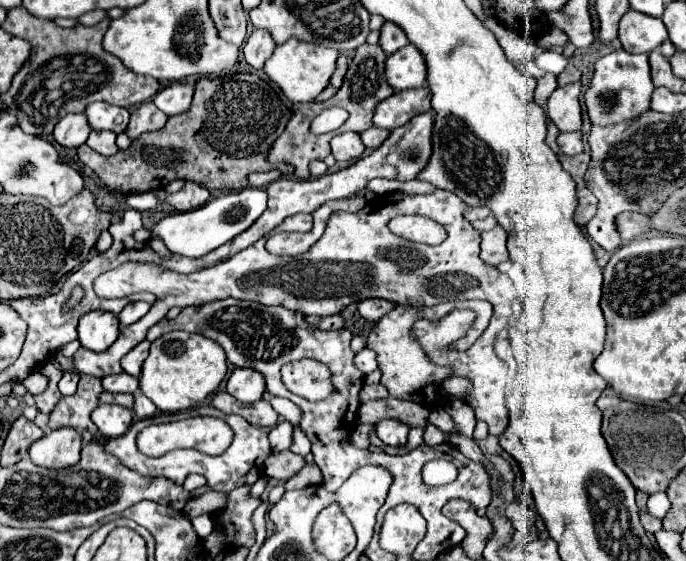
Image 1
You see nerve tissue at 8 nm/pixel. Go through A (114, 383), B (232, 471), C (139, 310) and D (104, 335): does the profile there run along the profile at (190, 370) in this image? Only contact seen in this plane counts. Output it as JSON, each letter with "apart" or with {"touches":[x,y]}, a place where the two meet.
{"A":{"touches":[138,383]},"B":{"touches":[183,410]},"C":"apart","D":"apart"}

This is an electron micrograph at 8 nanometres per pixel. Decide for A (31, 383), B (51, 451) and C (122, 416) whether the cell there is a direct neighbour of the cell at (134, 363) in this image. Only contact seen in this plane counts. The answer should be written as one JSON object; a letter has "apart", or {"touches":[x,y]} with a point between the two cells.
{"A":"apart","B":"apart","C":"apart"}

